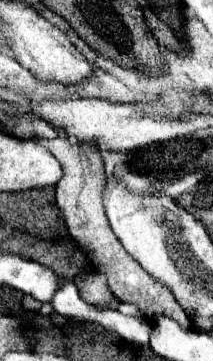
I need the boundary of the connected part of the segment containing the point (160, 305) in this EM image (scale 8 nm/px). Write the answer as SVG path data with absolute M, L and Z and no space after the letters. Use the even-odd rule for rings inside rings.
M60 135L56 139L40 139L38 143L44 145L62 165L64 177L56 183L56 203L60 207L64 221L66 221L68 233L82 247L82 251L92 261L96 271L100 271L106 277L110 291L122 303L136 305L148 321L156 319L156 315L170 315L170 319L174 319L176 323L180 323L180 327L184 327L188 331L192 327L192 323L190 323L188 315L184 313L184 309L174 299L174 295L162 283L154 281L126 253L126 249L122 247L122 243L116 239L116 235L112 233L112 229L108 225L108 217L106 217L104 201L102 201L106 181L104 181L104 163L100 159L100 151L92 145L72 141L64 135Z

